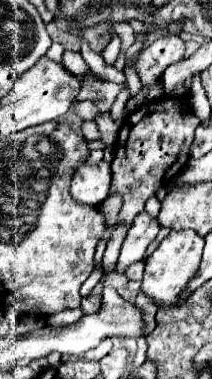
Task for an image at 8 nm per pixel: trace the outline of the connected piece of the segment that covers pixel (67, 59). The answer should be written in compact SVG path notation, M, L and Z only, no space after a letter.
M67 49L67 51L63 53L63 65L65 65L67 71L71 71L71 73L77 75L77 77L89 73L89 67L87 67L87 63L83 61L83 57L81 57L79 51L69 51L69 49Z

